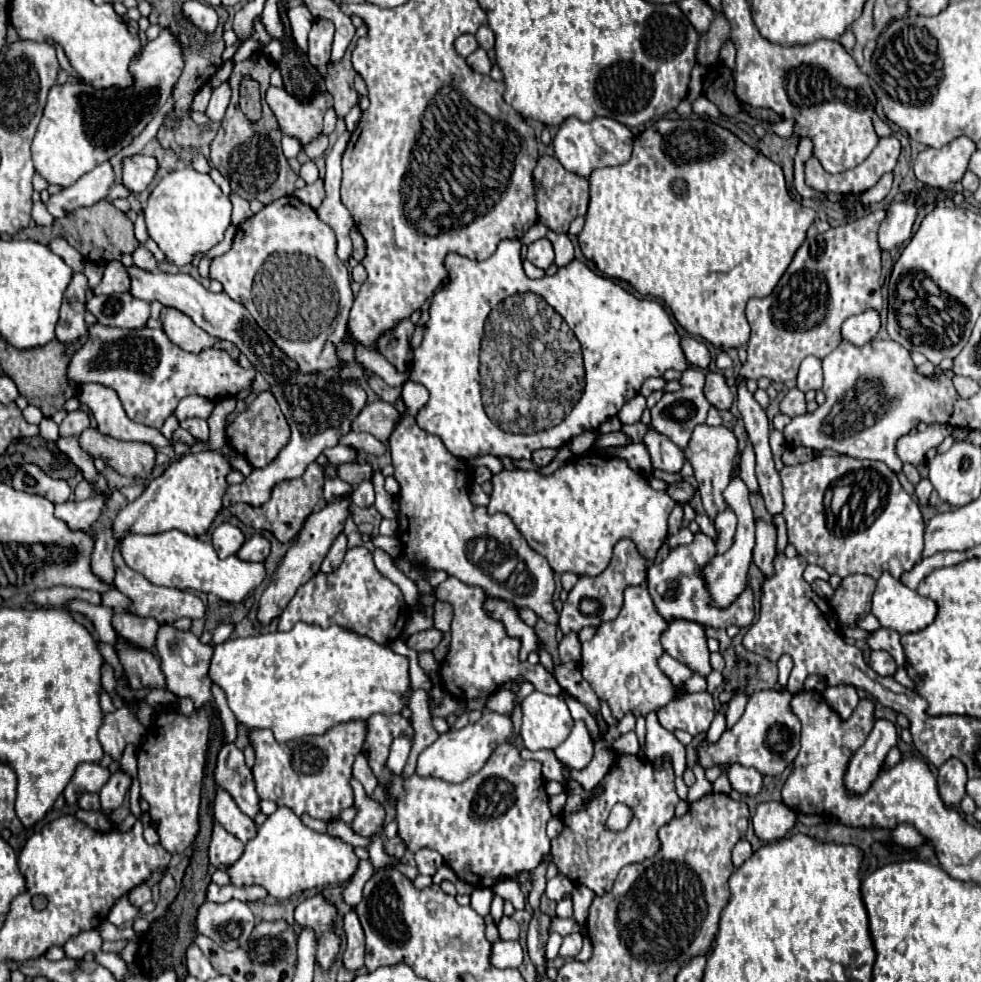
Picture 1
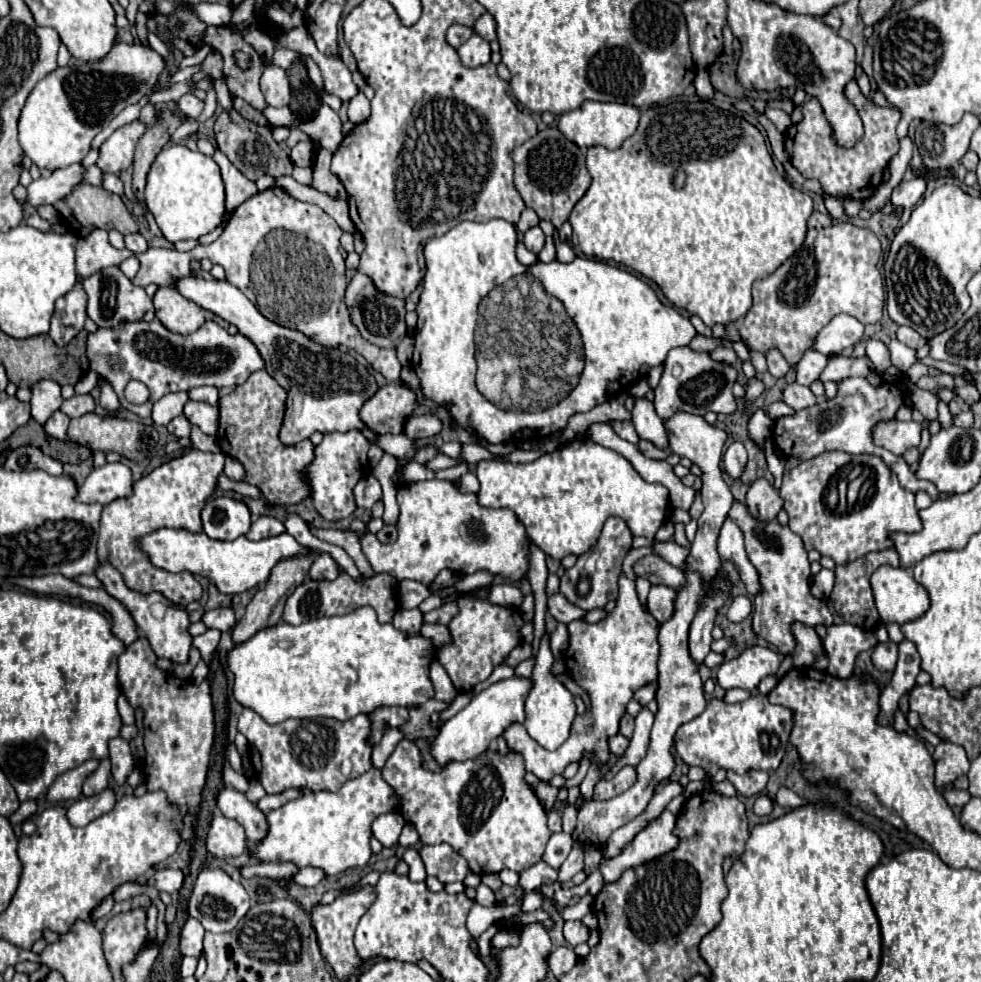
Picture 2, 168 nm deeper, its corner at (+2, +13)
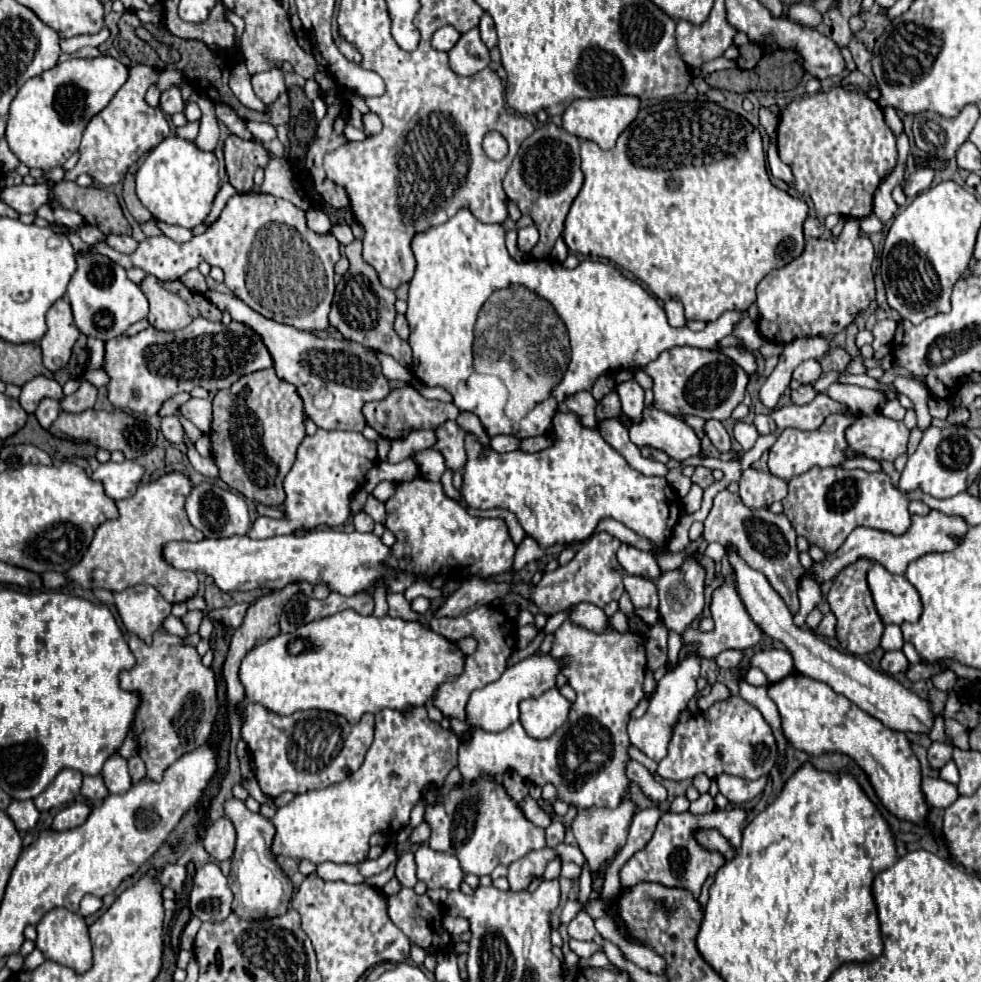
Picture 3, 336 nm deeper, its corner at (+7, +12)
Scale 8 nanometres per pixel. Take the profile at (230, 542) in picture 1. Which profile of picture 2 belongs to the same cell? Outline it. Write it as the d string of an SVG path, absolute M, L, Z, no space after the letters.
M229 496L209 498L201 510L201 520L203 532L215 540L235 540L251 528L247 504Z

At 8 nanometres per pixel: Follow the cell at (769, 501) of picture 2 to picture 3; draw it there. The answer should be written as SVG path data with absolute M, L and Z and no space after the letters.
M746 469L742 473L738 493L750 509L770 507L774 501L782 501L786 497L786 481L772 473Z

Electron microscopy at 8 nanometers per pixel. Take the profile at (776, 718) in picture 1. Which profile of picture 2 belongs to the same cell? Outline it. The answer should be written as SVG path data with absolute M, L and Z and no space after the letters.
M755 694L753 698L749 698L745 702L737 702L737 704L727 704L719 698L711 698L701 716L679 726L673 742L675 742L675 754L687 766L701 766L711 776L719 768L735 770L737 774L745 774L747 770L775 770L775 768L779 768L779 764L785 756L785 748L789 744L789 734L791 734L791 712L787 708L769 704L765 694Z

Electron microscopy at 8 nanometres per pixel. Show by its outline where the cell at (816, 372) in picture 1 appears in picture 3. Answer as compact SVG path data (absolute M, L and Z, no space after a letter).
M808 359L808 361L802 361L802 363L794 369L792 379L800 381L800 383L812 383L812 381L816 381L820 375L822 375L820 363L818 363L816 359Z

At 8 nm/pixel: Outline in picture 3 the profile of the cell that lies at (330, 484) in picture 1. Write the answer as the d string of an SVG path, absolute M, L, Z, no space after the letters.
M372 493L368 495L368 499L366 499L366 503L364 503L364 513L368 513L374 521L380 521L380 523L384 523L384 519L386 519L384 503L378 501Z

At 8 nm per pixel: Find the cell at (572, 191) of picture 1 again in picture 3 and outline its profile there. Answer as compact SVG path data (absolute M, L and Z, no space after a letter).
M546 123L520 145L506 173L504 191L518 205L522 215L532 217L536 229L540 231L540 241L530 253L534 259L544 259L552 251L554 241L564 229L568 209L582 189L582 183L584 173L580 169L580 139L566 133L562 127Z

